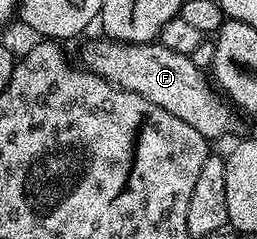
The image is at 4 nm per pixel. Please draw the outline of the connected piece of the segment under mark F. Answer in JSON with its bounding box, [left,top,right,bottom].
[80,40,238,139]

